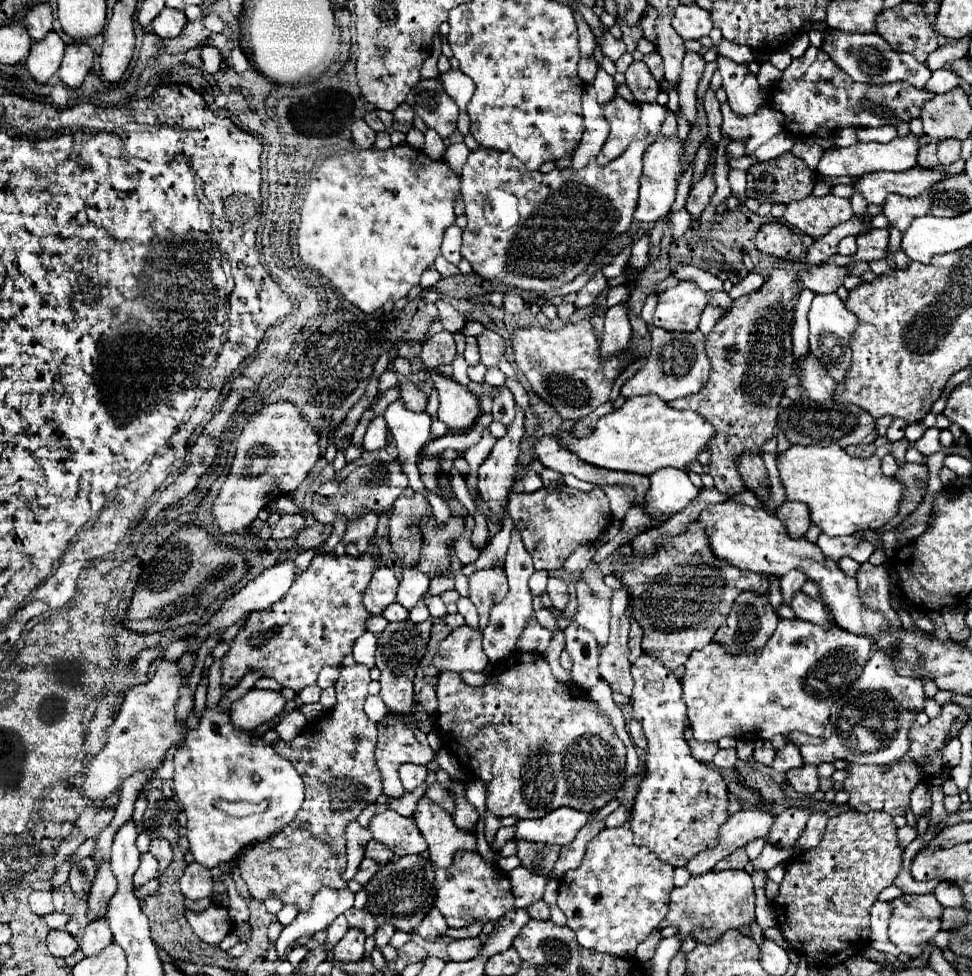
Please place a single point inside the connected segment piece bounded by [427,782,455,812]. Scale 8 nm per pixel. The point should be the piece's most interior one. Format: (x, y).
(436, 792)

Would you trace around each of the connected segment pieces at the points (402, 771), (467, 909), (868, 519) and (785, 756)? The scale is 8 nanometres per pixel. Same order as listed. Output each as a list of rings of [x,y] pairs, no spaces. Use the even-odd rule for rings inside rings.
[[[403,764],[399,768],[399,778],[403,782],[405,792],[413,792],[421,782],[427,778],[427,766],[417,766],[417,764]]]
[[[459,850],[457,858],[453,858],[453,866],[435,870],[435,886],[437,898],[435,906],[447,920],[451,928],[463,928],[473,922],[497,922],[503,914],[513,910],[513,892],[509,886],[507,872],[499,866],[489,864],[479,852]]]
[[[791,446],[777,458],[787,500],[801,500],[811,510],[811,522],[827,536],[877,530],[897,512],[903,484],[881,472],[881,458],[853,458],[841,446]]]
[[[793,744],[783,746],[773,760],[773,768],[779,772],[787,772],[791,768],[801,768],[801,766],[803,766],[803,758],[799,754],[799,748]]]

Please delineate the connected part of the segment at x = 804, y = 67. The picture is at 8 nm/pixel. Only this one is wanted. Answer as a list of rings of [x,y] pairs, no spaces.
[[[809,46],[807,52],[801,58],[793,60],[789,64],[789,68],[783,72],[783,78],[771,90],[769,104],[775,110],[783,112],[787,132],[791,132],[795,138],[805,138],[805,136],[811,136],[819,128],[827,128],[827,130],[835,130],[835,132],[841,128],[847,128],[847,126],[853,126],[853,128],[859,128],[859,126],[899,128],[901,122],[911,122],[913,118],[921,118],[923,104],[929,102],[933,96],[935,96],[933,92],[909,86],[909,82],[893,82],[893,84],[883,84],[883,86],[857,84],[839,66],[833,66],[833,60],[821,48]]]

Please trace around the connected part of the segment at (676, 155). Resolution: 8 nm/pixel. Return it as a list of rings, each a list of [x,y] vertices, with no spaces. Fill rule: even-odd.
[[[661,138],[655,140],[653,146],[643,154],[643,174],[641,174],[641,188],[639,188],[639,202],[635,210],[635,220],[639,222],[657,222],[661,216],[665,216],[673,202],[677,192],[677,176],[681,174],[681,156],[687,144],[681,144],[677,138]]]

